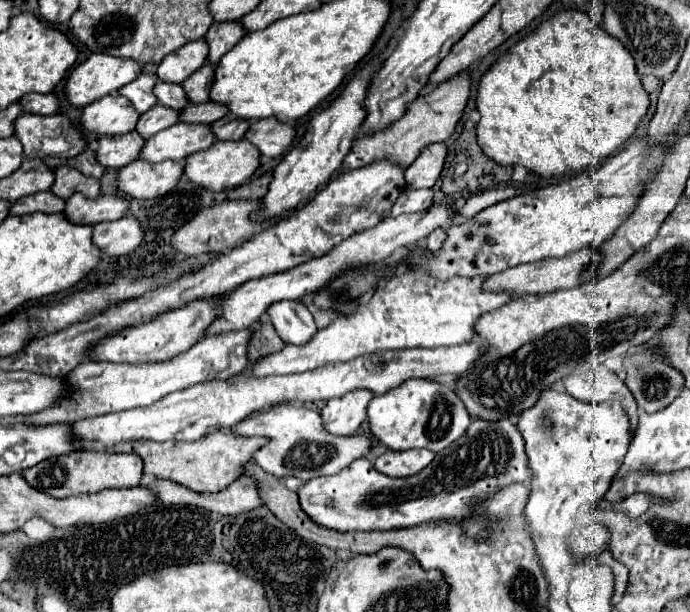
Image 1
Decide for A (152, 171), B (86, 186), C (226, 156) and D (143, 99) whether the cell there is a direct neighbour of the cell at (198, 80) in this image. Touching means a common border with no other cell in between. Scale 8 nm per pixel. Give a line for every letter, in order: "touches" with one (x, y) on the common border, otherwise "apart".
A: apart
B: apart
C: apart
D: apart

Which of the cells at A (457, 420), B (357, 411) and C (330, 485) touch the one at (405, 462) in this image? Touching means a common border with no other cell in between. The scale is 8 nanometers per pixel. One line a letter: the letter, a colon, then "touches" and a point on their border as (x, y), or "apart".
A: touches (412, 447)
B: apart
C: touches (401, 477)

